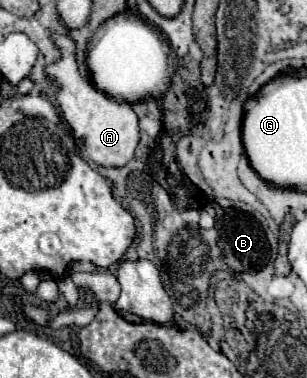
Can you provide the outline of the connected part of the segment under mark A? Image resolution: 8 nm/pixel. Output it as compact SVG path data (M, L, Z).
M54 36L54 42L62 50L62 60L46 66L46 72L58 84L58 106L62 110L64 120L70 124L74 138L82 144L90 156L90 160L98 166L124 166L134 158L134 150L140 142L138 118L130 104L116 102L104 92L96 90L96 86L78 72L74 58L74 42L68 36Z

